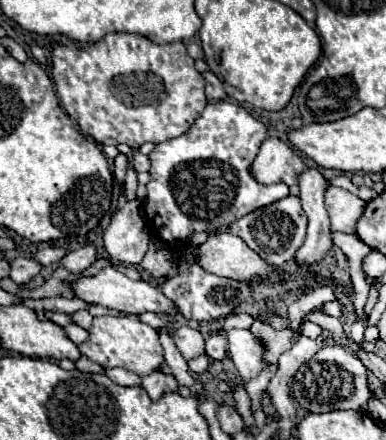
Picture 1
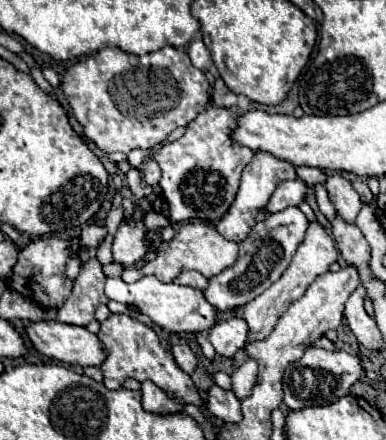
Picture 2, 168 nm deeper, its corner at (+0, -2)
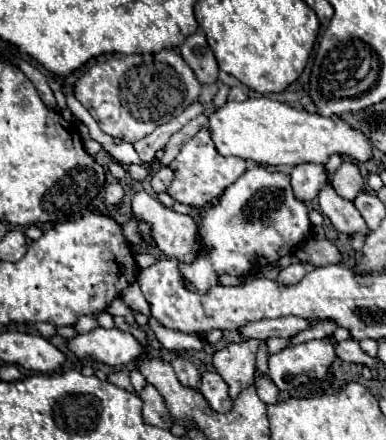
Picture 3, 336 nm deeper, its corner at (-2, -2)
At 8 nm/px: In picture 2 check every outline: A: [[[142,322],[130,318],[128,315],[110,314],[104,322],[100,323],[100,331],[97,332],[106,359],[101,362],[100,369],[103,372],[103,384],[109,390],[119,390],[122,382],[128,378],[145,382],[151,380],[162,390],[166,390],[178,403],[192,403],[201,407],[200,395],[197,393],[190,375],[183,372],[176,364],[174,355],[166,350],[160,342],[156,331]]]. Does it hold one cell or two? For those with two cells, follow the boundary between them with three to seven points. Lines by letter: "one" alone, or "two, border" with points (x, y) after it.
A: one

